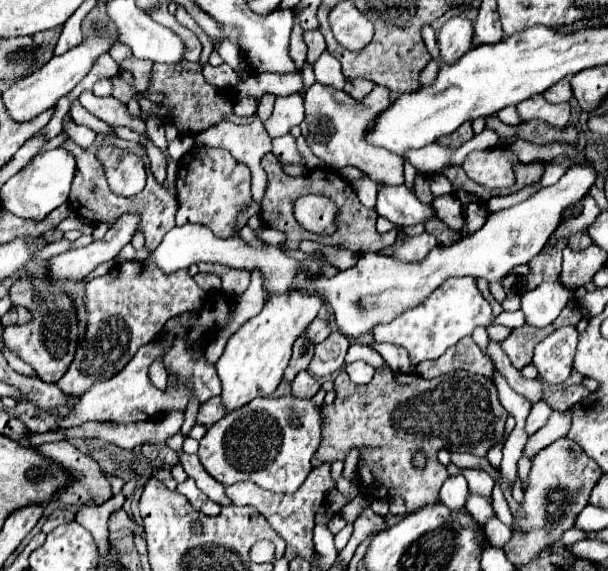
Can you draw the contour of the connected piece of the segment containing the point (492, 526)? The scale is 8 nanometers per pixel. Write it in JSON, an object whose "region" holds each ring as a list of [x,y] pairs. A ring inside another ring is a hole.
{"region":[[[495,516],[487,520],[485,534],[487,534],[487,540],[497,548],[503,548],[505,542],[511,538],[511,530],[503,522],[499,522]]]}

